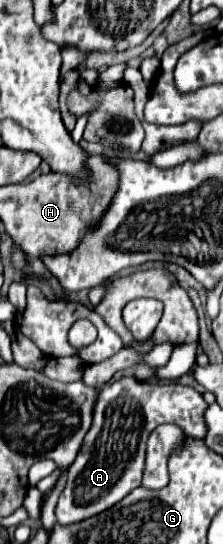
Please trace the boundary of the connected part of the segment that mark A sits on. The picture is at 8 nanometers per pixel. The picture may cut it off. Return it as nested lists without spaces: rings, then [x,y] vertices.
[[[125,376],[115,384],[103,386],[93,410],[91,430],[87,432],[83,446],[69,468],[67,486],[59,496],[57,522],[61,526],[69,526],[97,516],[137,488],[145,466],[147,436],[159,424],[175,424],[189,436],[203,438],[205,422],[201,422],[201,414],[205,412],[205,406],[207,402],[195,388],[177,382],[141,382]]]

